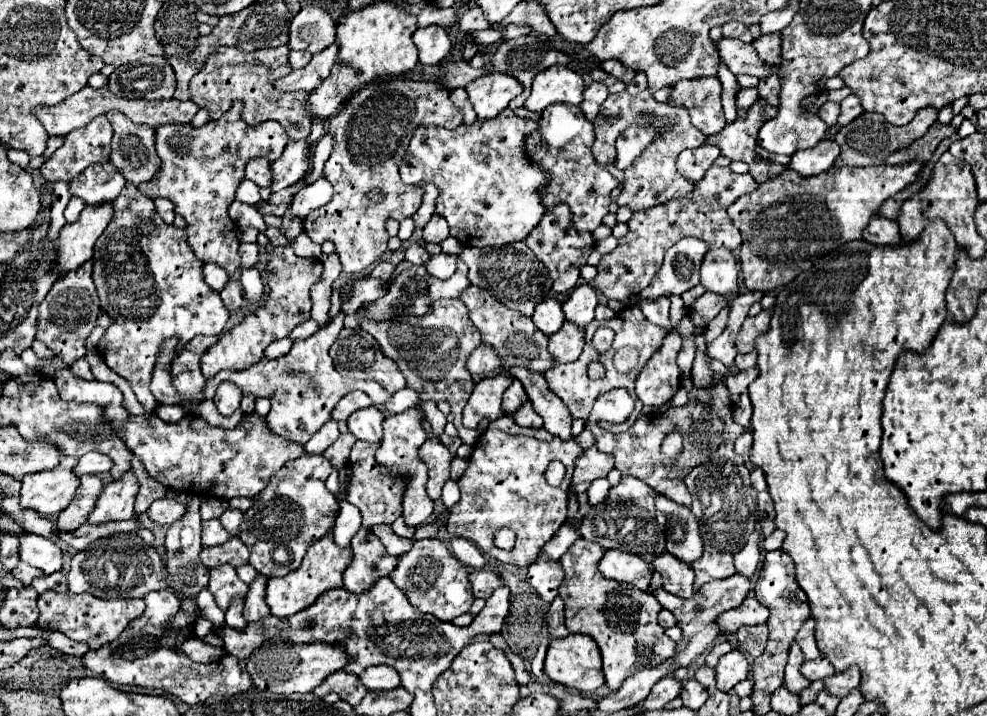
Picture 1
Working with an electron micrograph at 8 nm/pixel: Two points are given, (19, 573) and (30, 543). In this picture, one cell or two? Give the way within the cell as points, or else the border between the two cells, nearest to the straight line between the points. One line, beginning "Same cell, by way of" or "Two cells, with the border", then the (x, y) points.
Two cells, with the border (21, 560), (24, 563), (31, 565), (32, 567), (41, 569), (45, 574)

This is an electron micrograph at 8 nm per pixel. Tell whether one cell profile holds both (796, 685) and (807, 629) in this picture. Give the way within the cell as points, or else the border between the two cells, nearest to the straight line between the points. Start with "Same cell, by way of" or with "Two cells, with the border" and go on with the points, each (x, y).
Two cells, with the border (795, 642), (798, 643), (798, 645), (800, 645), (805, 660)

